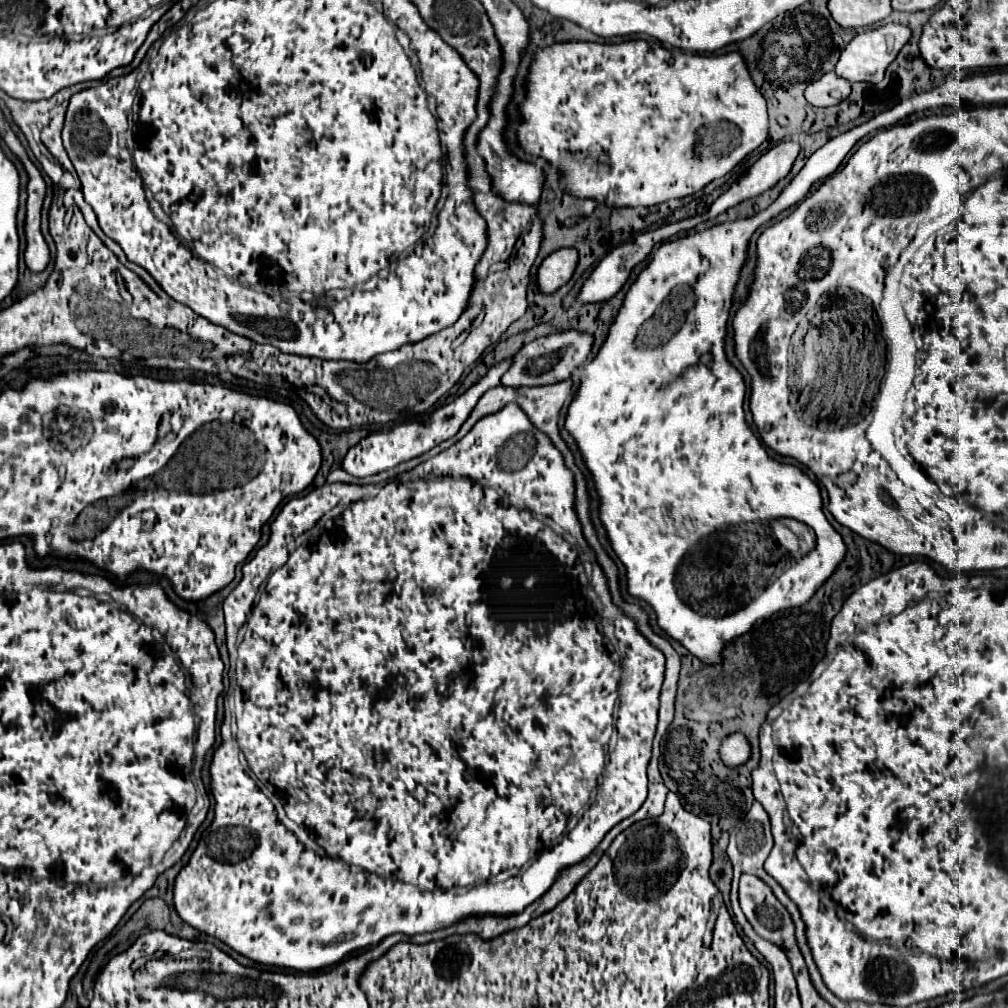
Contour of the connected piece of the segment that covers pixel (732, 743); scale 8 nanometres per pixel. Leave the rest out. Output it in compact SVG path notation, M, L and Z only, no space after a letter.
M739 733L727 735L727 739L719 747L719 757L721 757L723 765L727 765L731 769L747 763L747 759L751 757L751 745L747 743L747 737L739 735Z

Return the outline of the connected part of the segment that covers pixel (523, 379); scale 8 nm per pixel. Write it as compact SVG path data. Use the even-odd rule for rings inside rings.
M563 331L563 333L539 337L529 345L523 345L519 353L513 355L511 367L503 375L501 383L503 387L541 387L541 385L565 381L569 379L571 371L589 357L591 347L593 347L593 337L579 331Z

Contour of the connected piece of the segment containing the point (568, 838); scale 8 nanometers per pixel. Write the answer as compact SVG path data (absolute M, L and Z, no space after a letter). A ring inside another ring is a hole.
M509 403L509 405L507 405L507 407L503 407L503 409L501 409L501 411L497 411L497 413L493 413L493 415L487 415L487 417L483 417L483 419L479 419L479 421L477 421L477 423L475 423L475 427L473 427L473 429L471 429L471 431L469 431L469 433L467 433L467 435L465 435L465 437L463 437L463 439L459 439L459 441L457 441L457 443L455 443L455 445L451 445L451 447L449 447L449 449L445 449L445 451L441 451L441 453L439 453L439 455L437 455L437 457L433 457L433 459L429 459L429 461L425 461L425 463L421 463L421 465L419 465L419 467L415 467L415 469L411 469L411 471L407 471L407 473L401 473L401 475L397 475L397 477L395 477L395 479L391 479L391 481L387 481L387 483L385 483L385 485L381 485L381 487L379 487L379 491L377 491L377 493L375 493L375 495L373 495L373 497L371 497L371 485L363 485L363 487L359 487L359 485L345 485L345 487L349 487L349 489L347 489L347 491L345 491L345 493L339 493L339 485L343 485L343 483L331 483L331 485L329 485L329 483L325 483L325 485L323 485L323 487L315 487L315 489L311 489L311 491L309 491L309 493L307 493L307 495L303 495L303 497L293 497L293 499L291 499L291 501L287 501L287 503L285 503L285 505L283 505L283 509L281 509L281 511L279 511L279 515L277 515L277 517L275 517L275 521L273 521L273 523L271 523L271 527L269 527L269 529L271 529L271 533L269 533L269 541L267 541L267 543L265 543L265 545L263 545L263 547L261 547L261 549L259 549L259 551L257 551L257 553L255 553L255 557L253 557L253 559L251 559L251 561L247 561L247 563L245 563L245 564L244 564L244 565L243 565L243 577L241 577L241 581L239 581L239 587L237 587L237 589L233 589L233 591L231 591L231 593L229 593L229 595L227 595L227 599L225 599L225 601L223 601L223 611L225 611L225 626L226 626L226 646L227 646L227 649L228 649L228 652L229 652L229 658L230 658L230 660L236 660L236 657L237 657L237 651L239 651L239 657L237 657L237 665L235 665L235 671L237 671L237 689L235 689L235 719L237 719L237 741L239 741L239 747L241 747L241 751L243 751L243 753L245 753L245 759L247 759L247 763L249 763L249 767L251 767L251 770L250 770L250 769L249 769L249 767L247 767L247 763L241 763L241 761L239 761L239 749L237 749L237 747L235 747L235 733L233 733L233 731L231 731L231 720L232 720L232 719L231 719L231 716L230 716L230 713L229 713L229 712L226 712L226 713L225 713L225 717L224 717L224 720L223 720L223 723L222 723L222 725L221 725L221 737L223 737L223 743L221 743L221 745L219 745L219 747L217 747L217 751L215 751L215 755L213 755L213 761L211 761L211 769L209 769L209 771L211 771L211 791L213 791L213 797L215 797L215 801L217 801L217 803L215 803L215 819L213 819L213 823L211 823L211 827L209 827L209 829L205 829L205 833L203 833L203 835L201 835L201 841L199 841L199 845L197 845L197 849L195 849L195 851L193 851L193 855L191 855L191 859L189 859L189 863L187 863L187 865L185 865L185 867L183 867L183 869L181 869L181 873L179 873L179 875L177 875L177 879L175 879L175 887L173 887L173 905L175 905L175 909L177 909L177 913L179 913L179 917L181 917L181 919L183 919L183 921L185 921L185 923L189 923L189 925L191 925L191 927L195 927L195 929L199 929L199 931L201 931L201 933L207 933L207 935L211 935L211 937L217 937L217 939L221 939L221 941L223 941L223 943L227 943L227 945L229 945L229 947L231 947L231 949L233 949L233 951L237 951L237 953L241 953L241 955L243 955L243 957L247 957L247 959L251 959L251 961L255 961L255 963L265 963L265 965L275 965L275 967L285 967L285 969L295 969L295 971L315 971L315 969L321 969L321 967L327 967L327 965L335 965L335 963L339 963L339 961L341 961L341 959L343 959L343 957L345 957L345 955L347 955L347 953L351 953L351 951L357 951L357 949L365 949L365 947L369 947L369 945L375 945L375 943L379 943L379 941L381 941L381 939L383 939L383 937L387 937L387 935L391 935L391 933L405 933L405 935L415 935L415 933L425 933L425 931L435 931L435 929L441 929L441 927L449 927L449 925L453 925L453 923L455 923L455 921L459 921L459 919L463 919L463 917L467 917L467 915L477 915L477 917L483 917L483 915L487 915L487 913L489 913L489 915L515 915L515 913L521 913L521 911L523 911L523 909L525 909L525 907L527 907L527 905L531 905L531 903L533 903L533 901L535 901L535 899L539 899L539 897L541 897L541 895L545 895L545 891L547 891L547 889L549 889L549 887L551 887L551 885L553 885L553 881L555 881L555 877L557 877L557 873L559 873L559 871L561 871L561 869L565 869L565 867L567 867L567 865L573 865L573 863L579 863L579 861L583 861L583 859L585 859L585 857L587 857L587 855L589 855L589 853L591 853L591 851L593 851L593 849L595 849L595 847L597 847L597 845L599 845L599 841L601 841L601 839L603 839L603 835L605 835L605 833L607 833L607 831L609 831L609 829L611 829L611 827L613 827L613 825L617 825L617 823L619 823L619 821L623 821L623 819L625 819L625 817L629 817L629 815L633 815L633 813L635 813L635 811L637 811L637 809L639 809L639 807L641 807L641 805L643 805L643 801L645 801L645 799L647 799L647 763L649 763L649 759L651 759L651 743L653 743L653 737L655 737L655 725L657 725L657 709L659 709L659 691L661 691L661 683L663 683L663 671L665 671L665 657L663 657L663 653L661 653L661 651L659 651L659 649L655 649L655 647L653 647L653 645L651 645L651 643L649 643L649 641L647 641L647 639L645 639L645 637L643 637L643 635L639 635L639 631L637 631L637 627L635 627L635 621L633 621L633 619L629 619L629 617L625 617L625 615L623 615L623 613L621 613L621 611L619 611L619 609L617 609L617 607L615 607L615 605L613 605L613 603L611 603L611 595L609 595L609 589L607 589L607 581L605 581L605 575L603 575L603 571L601 571L601 567L595 567L595 571L593 571L593 575L591 575L591 587L593 587L593 591L595 591L595 593L597 593L597 597L599 597L599 601L601 601L601 605L603 605L603 609L602 609L602 610L601 610L601 612L600 612L600 613L599 613L599 615L600 615L600 617L602 617L602 618L603 618L603 619L607 619L607 621L611 621L611 623L613 623L613 627L615 627L615 637L617 637L617 651L619 651L619 653L621 653L621 657L623 657L623 661L621 661L621 663L623 663L623 679L621 679L621 681L619 681L619 677L621 677L621 665L619 665L619 663L617 663L617 661L613 661L613 659L611 659L611 657L609 657L609 653L607 653L607 651L605 651L605 647L603 647L603 635L601 635L601 629L599 629L599 625L597 625L597 621L595 621L595 619L593 619L593 611L591 611L591 603L589 603L589 601L587 601L587 599L585 599L585 597L583 597L583 591L581 591L581 573L583 573L583 571L575 571L575 569L573 569L573 567L571 567L571 569L565 569L565 565L561 565L561 563L559 563L559 561L547 561L547 557L549 557L549 555L547 555L547 553L545 553L545 551L543 551L543 549L539 549L539 545L541 545L541 543L537 543L537 539L535 539L535 533L537 533L537 529L539 529L539 527L537 527L537 517L535 517L535 515L547 515L547 517L551 517L551 519L553 519L553 521L555 521L555 523L557 523L557 525L559 525L559 527L563 527L563 529L571 529L571 533L573 533L573 535L581 535L581 525L579 525L579 521L577 521L577 517L575 517L575 511L573 511L573 491L575 491L575 487L573 487L573 473L571 473L571 471L569 471L569 469L567 469L567 467L565 467L565 463L563 463L563 457L561 457L561 453L559 453L559 451L557 451L557 449L555 449L555 447L553 447L553 443L551 443L551 441L549 441L549 439L547 439L547 435L545 435L545 433L541 433L541 431L537 431L537 429L535 429L535 427L533 427L533 425L531 425L531 421L529 421L529 419L527 419L527 415L525 415L525 413L523 413L523 411L521 411L521 409L519 409L519 407L517 407L517 405L515 405L515 403ZM477 471L483 471L483 475L481 475L481 477L477 477ZM245 623L247 623L247 631L245 631L245 635L243 635L243 641L241 641L241 643L239 643L239 647L237 647L237 631L239 631L239 629L241 629L241 627L243 627L243 625L245 625ZM617 683L619 683L619 711L617 711L617 715L615 715L615 729L617 729L617 735L619 735L619 739L617 739L617 745L615 745L615 749L613 749L613 751L611 751L611 755L609 755L609 763L607 763L607 767L605 767L605 757L607 757L607 753L609 753L609 747L607 747L607 743L609 743L609 737L611 737L611 733L613 733L613 709L615 709L615 705L617 705ZM601 771L603 771L603 783L601 783L601 785L599 785L599 789L597 789L597 795L595 795L595 801L593 801L593 803L591 803L591 805L590 805L590 807L589 807L589 809L588 809L588 810L586 810L586 811L585 811L585 812L584 812L584 813L583 813L583 815L582 815L582 817L581 817L581 818L580 818L580 819L579 819L579 821L577 821L577 825L576 825L576 826L575 826L575 827L573 827L573 829L571 829L571 831L569 831L569 835L563 835L563 833L565 833L565 829L567 829L567 821L571 821L571 819L573 819L573 817L577 817L577 815L579 815L579 811L581 811L581 809L583 809L583 807L585 807L585 803L589 803L589 797L591 797L591 791L593 791L593 789L595 789L595 785L597 785L597 777L599 777L599 775L601 775ZM266 787L275 787L275 794L274 794L274 793L271 793L271 792L269 792L269 791L268 791L268 789L267 789L267 788L266 788ZM555 835L563 835L563 839L561 839L561 841L559 841L559 843L557 843L557 845L555 845L555 847L549 847L549 849L547 849L547 847L541 847L541 843L543 843L543 841L545 841L545 843L547 843L547 841L549 841L549 839L551 839L551 837L555 837ZM527 863L529 863L529 867L527 867L527 871L523 871L523 873L521 873L521 867L523 867L523 865L527 865Z

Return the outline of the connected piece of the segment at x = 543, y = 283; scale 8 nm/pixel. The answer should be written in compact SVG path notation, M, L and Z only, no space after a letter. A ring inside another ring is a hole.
M559 249L545 257L537 269L537 287L541 293L553 293L561 285L565 285L577 265L575 249Z

